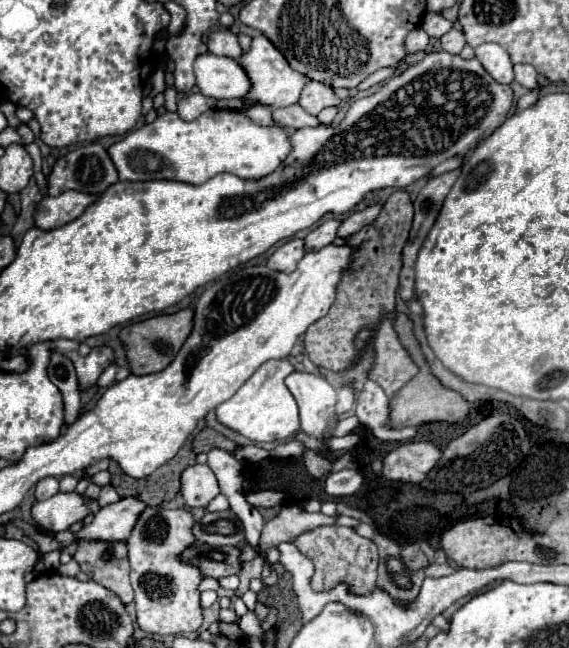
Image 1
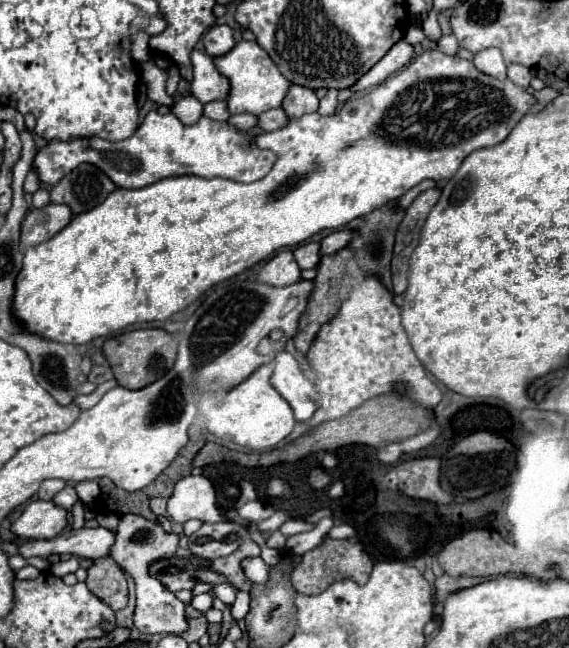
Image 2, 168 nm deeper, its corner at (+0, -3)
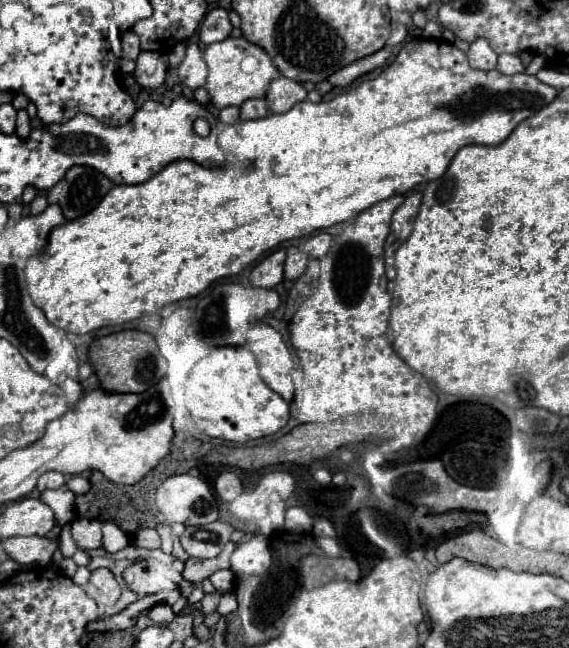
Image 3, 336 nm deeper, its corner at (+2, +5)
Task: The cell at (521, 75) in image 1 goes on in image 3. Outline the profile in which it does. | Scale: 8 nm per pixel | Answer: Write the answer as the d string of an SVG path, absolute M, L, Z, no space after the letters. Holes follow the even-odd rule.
M504 53L498 57L498 71L504 75L516 75L516 73L524 73L524 65L518 55Z

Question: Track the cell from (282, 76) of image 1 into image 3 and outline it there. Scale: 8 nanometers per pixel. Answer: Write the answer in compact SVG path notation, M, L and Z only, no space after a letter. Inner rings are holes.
M228 37L220 43L208 45L204 51L204 61L208 65L206 89L210 93L212 103L218 109L230 105L242 105L244 101L264 97L272 77L278 75L278 69L272 65L264 49L260 49L256 43L248 43L248 39L244 37Z

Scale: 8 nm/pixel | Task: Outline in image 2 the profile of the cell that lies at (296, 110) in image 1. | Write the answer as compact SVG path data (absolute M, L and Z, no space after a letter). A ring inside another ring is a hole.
M280 107L270 109L270 111L262 113L262 115L258 115L258 127L260 127L262 131L280 129L282 125L286 125L286 121L290 121L290 119L286 117L286 113L282 113L282 109L280 109Z

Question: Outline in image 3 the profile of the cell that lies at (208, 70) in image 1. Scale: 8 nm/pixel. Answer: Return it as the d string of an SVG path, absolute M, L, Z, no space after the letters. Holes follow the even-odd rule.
M188 43L186 57L184 57L182 65L176 69L176 73L178 73L180 81L190 89L198 89L198 87L206 85L208 67L206 67L202 51L200 51L200 47L196 43Z

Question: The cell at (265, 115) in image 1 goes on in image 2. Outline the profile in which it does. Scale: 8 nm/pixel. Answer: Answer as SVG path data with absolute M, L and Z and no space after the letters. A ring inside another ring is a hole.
M240 113L240 115L232 115L230 119L228 119L228 123L232 125L232 127L236 127L238 131L248 131L248 129L252 129L252 127L256 127L256 117L254 115L250 115L250 113Z

